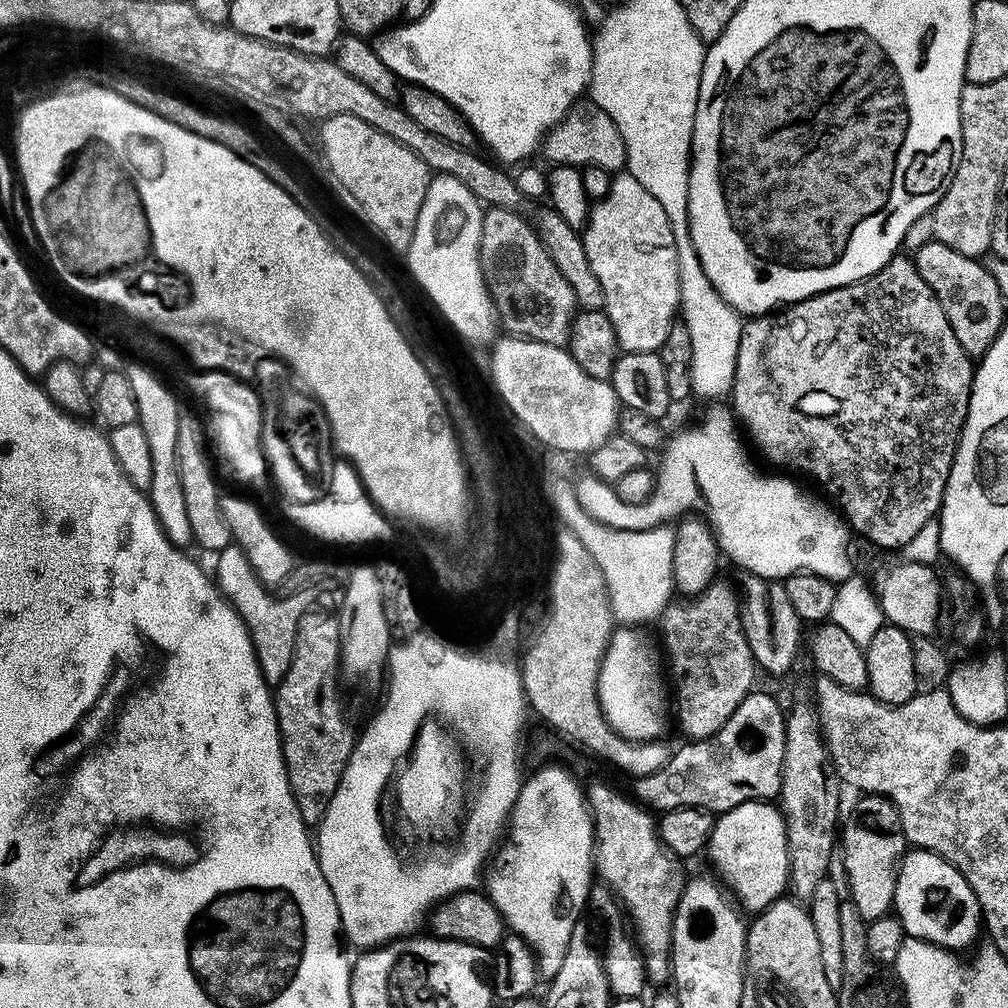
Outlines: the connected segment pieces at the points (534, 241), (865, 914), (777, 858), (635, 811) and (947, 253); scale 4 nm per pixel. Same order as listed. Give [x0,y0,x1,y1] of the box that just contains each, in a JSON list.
[[480,207,578,346],[842,794,906,922],[707,800,790,913],[586,784,685,986],[914,239,1006,358]]

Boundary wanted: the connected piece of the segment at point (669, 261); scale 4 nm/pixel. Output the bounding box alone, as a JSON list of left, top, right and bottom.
[582,170,680,352]

